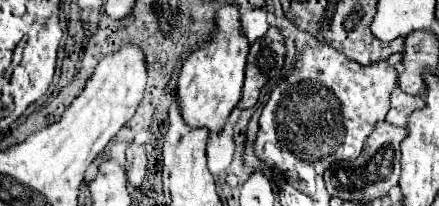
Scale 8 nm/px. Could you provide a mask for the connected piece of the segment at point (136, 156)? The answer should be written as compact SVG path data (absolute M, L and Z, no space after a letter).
M130 143L126 149L126 157L128 157L128 163L126 163L128 183L134 189L140 189L144 183L144 177L146 177L146 151L144 151L144 147Z

